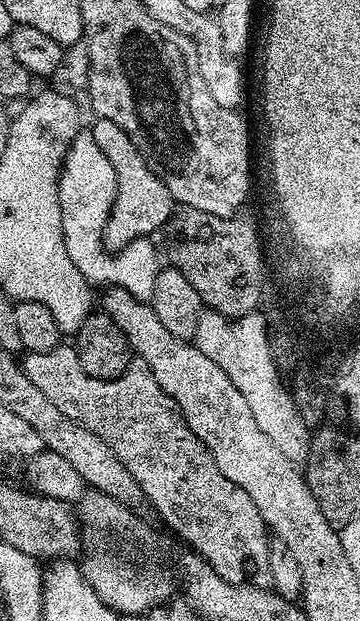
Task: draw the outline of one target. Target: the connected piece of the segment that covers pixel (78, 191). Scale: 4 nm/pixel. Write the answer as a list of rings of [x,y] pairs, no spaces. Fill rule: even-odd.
[[[90,131],[78,133],[62,160],[62,172],[58,174],[64,247],[72,263],[76,263],[76,267],[87,278],[95,282],[107,281],[107,286],[128,291],[139,299],[148,299],[156,287],[156,275],[160,268],[160,253],[154,250],[153,240],[149,236],[137,238],[113,255],[103,248],[102,232],[112,211],[116,191],[116,172],[112,163],[100,151]]]

